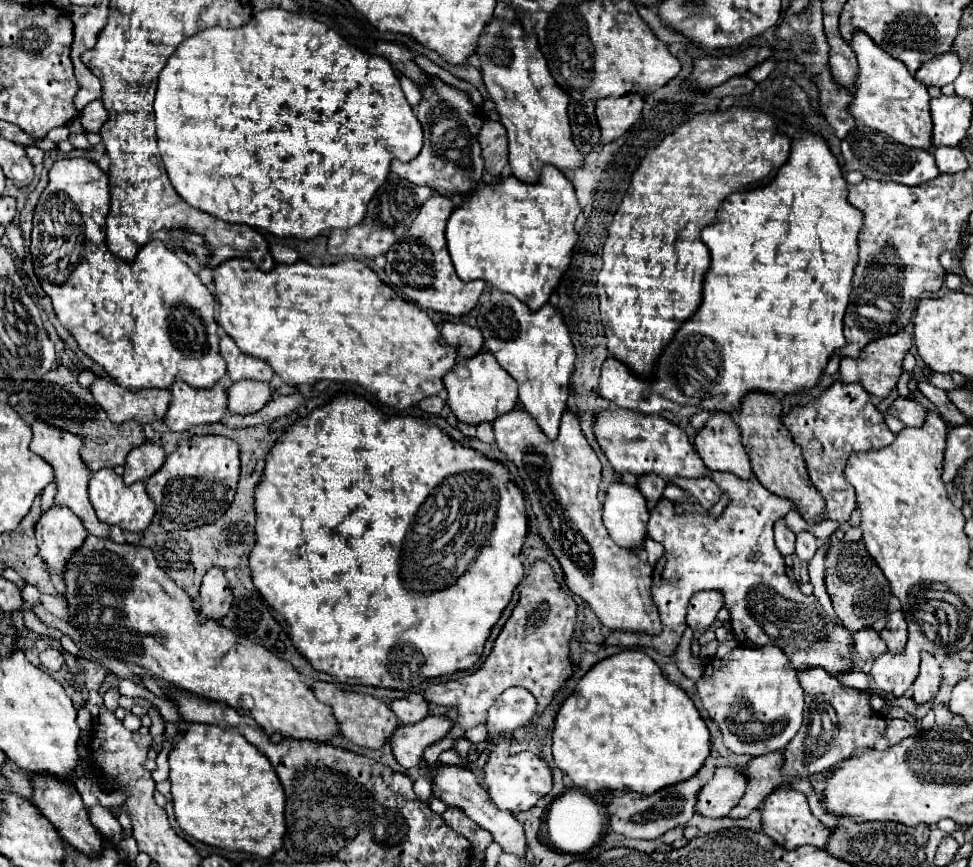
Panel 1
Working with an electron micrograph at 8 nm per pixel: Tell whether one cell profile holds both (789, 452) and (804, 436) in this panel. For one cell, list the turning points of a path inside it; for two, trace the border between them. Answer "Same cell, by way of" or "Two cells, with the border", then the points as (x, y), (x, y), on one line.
Two cells, with the border (781, 416), (782, 423), (790, 432), (794, 443), (797, 443), (802, 448), (811, 486), (817, 489), (825, 501), (825, 509), (821, 520)

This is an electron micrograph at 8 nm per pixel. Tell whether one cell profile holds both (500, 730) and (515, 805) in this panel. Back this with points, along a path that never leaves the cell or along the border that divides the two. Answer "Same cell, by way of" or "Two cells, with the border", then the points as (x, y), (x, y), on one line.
Same cell, by way of (501, 780)

